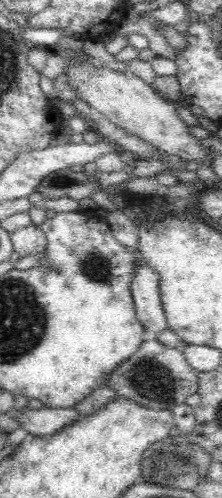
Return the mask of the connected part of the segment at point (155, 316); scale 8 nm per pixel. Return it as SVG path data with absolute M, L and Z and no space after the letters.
M144 260L135 270L131 293L137 320L142 323L148 337L157 338L159 334L169 329L158 288L158 273Z

